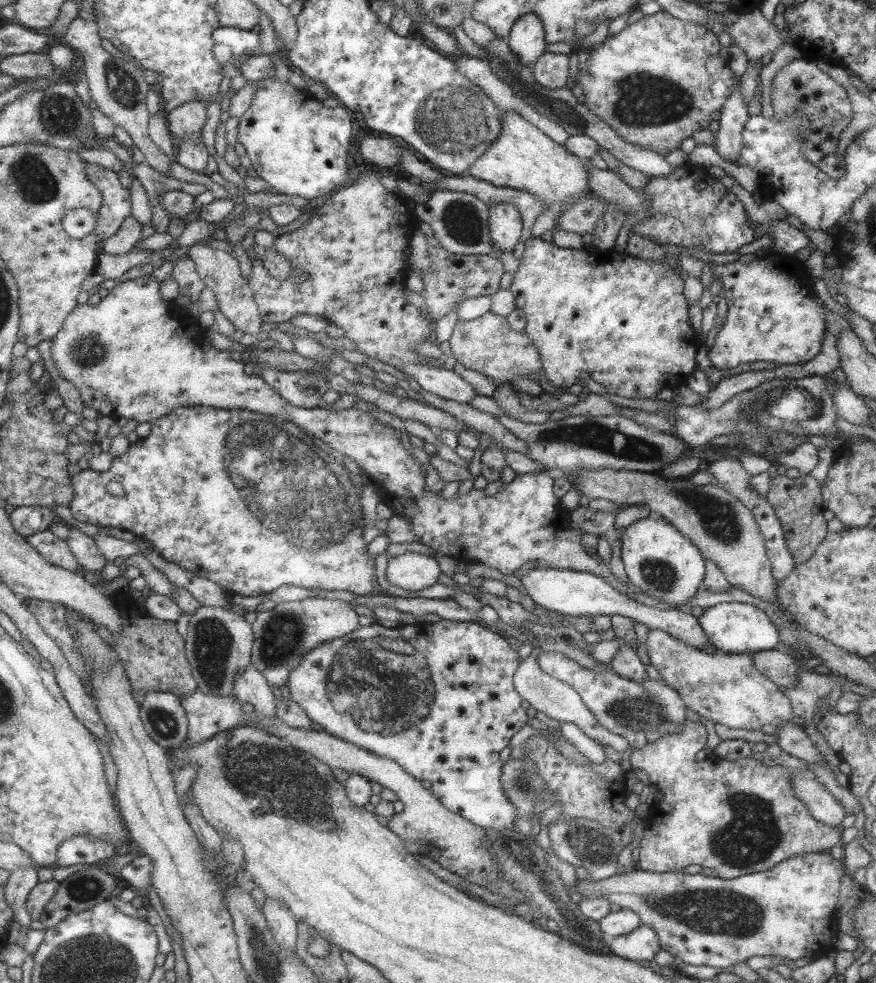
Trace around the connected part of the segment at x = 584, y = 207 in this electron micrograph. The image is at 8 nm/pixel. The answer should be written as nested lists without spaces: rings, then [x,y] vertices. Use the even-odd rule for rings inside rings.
[[[595,198],[576,200],[573,204],[565,206],[561,215],[557,216],[557,226],[559,230],[572,232],[579,236],[583,236],[585,232],[593,234],[593,227],[597,225],[603,213],[603,206]]]

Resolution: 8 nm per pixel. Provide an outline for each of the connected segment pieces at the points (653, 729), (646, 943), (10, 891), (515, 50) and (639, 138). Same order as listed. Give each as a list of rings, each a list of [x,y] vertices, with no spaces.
[[[553,651],[538,653],[535,657],[537,664],[545,674],[567,684],[577,692],[583,705],[597,724],[603,726],[610,733],[623,737],[629,746],[639,750],[649,743],[654,743],[663,735],[675,733],[681,723],[687,721],[685,704],[679,692],[661,682],[647,678],[643,684],[627,680],[610,669],[605,672],[593,672],[569,657]]]
[[[641,924],[627,934],[608,938],[608,950],[611,955],[631,961],[652,961],[660,951],[658,936],[647,925]]]
[[[36,866],[16,871],[5,886],[8,903],[13,907],[14,921],[26,928],[34,920],[27,908],[27,901],[31,892],[40,884],[37,872]]]
[[[527,12],[513,23],[507,36],[509,50],[522,64],[530,67],[547,46],[544,24],[536,13]]]
[[[661,10],[643,15],[614,35],[607,34],[599,44],[585,47],[589,55],[585,72],[577,68],[576,73],[584,97],[582,104],[623,140],[662,155],[679,149],[677,144],[695,130],[707,129],[711,114],[723,106],[736,87],[736,75],[727,66],[728,59],[719,56],[717,36],[705,25],[679,20]]]

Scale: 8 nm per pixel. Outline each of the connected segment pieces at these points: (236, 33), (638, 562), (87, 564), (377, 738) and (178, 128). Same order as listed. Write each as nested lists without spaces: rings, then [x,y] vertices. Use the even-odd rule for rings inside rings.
[[[219,26],[212,32],[212,39],[217,44],[229,46],[234,59],[242,59],[243,50],[250,50],[251,54],[259,56],[260,35],[256,30],[246,31],[245,29]]]
[[[655,514],[629,524],[620,532],[620,558],[628,582],[666,608],[681,607],[703,582],[703,558],[688,537]]]
[[[68,526],[70,529],[66,541],[69,543],[73,554],[77,557],[90,575],[101,572],[107,564],[108,557],[101,552],[95,538],[88,536],[85,532],[81,532],[73,526]]]
[[[425,621],[415,622],[410,625],[394,625],[373,622],[367,626],[359,626],[351,632],[347,632],[341,638],[333,638],[329,642],[323,642],[315,648],[311,648],[299,662],[297,666],[287,674],[286,686],[289,690],[290,699],[296,702],[301,710],[311,719],[311,722],[319,724],[324,732],[341,740],[349,741],[359,748],[368,749],[369,752],[375,752],[377,756],[389,758],[399,764],[407,774],[411,774],[417,780],[427,780],[430,782],[430,791],[441,801],[441,805],[448,812],[456,813],[464,820],[471,821],[473,825],[486,830],[497,830],[498,832],[515,830],[513,818],[515,818],[514,807],[507,800],[503,788],[501,788],[501,760],[499,752],[509,744],[511,736],[525,726],[527,716],[525,710],[519,706],[519,696],[517,691],[513,690],[511,676],[520,664],[521,658],[517,651],[508,643],[508,639],[500,632],[492,628],[487,628],[479,623],[443,621],[427,624]]]
[[[201,101],[183,103],[167,113],[165,122],[175,144],[185,139],[202,140],[200,131],[205,124],[205,105],[206,103]]]

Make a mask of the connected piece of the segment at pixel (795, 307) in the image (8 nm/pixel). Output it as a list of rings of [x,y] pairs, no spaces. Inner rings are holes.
[[[757,258],[751,263],[741,263],[740,260],[730,263],[707,263],[712,280],[721,282],[721,296],[727,300],[727,312],[715,341],[709,350],[707,357],[711,361],[713,371],[719,369],[731,369],[739,364],[748,364],[756,361],[769,362],[774,365],[789,364],[801,365],[819,355],[823,345],[825,320],[823,320],[823,304],[820,300],[811,301],[807,297],[809,290],[803,283],[803,276],[795,274],[788,267],[770,267],[767,263]]]

